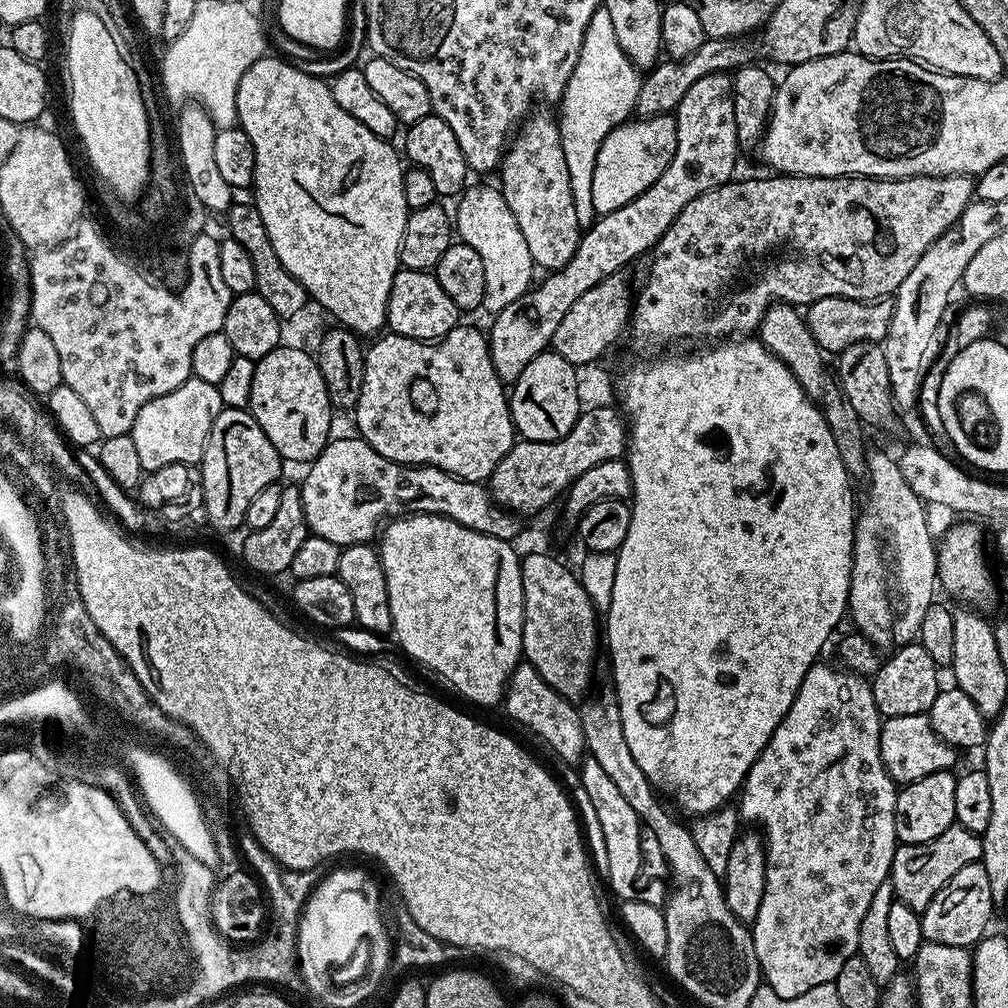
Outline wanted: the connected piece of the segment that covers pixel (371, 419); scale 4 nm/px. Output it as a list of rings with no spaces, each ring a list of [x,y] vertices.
[[[458,326],[441,340],[411,340],[395,334],[373,339],[364,353],[362,394],[354,409],[359,435],[378,454],[399,464],[441,468],[463,480],[487,481],[518,439],[512,425],[510,396],[494,370],[488,337],[476,328]]]

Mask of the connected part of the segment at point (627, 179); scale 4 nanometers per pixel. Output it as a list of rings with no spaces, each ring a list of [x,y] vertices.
[[[675,115],[645,116],[629,118],[619,124],[610,134],[606,134],[606,142],[598,150],[598,158],[594,166],[594,210],[598,214],[613,212],[626,202],[638,198],[670,166],[674,158],[674,150],[678,146],[678,130]]]

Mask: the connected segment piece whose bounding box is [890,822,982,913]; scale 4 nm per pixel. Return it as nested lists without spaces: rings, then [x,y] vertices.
[[[953,823],[951,828],[942,830],[938,838],[921,844],[900,844],[892,859],[890,883],[895,899],[906,902],[915,912],[923,913],[926,906],[962,870],[962,866],[975,864],[982,858],[982,842],[980,836],[964,829],[961,824]]]

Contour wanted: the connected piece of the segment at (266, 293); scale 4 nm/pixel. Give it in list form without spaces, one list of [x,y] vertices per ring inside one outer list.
[[[232,203],[228,207],[226,219],[228,219],[227,235],[234,242],[239,242],[246,250],[246,254],[250,254],[250,262],[254,266],[255,291],[262,298],[266,298],[270,310],[274,310],[276,316],[283,318],[297,313],[304,304],[309,303],[310,297],[307,290],[302,286],[302,282],[298,282],[298,278],[294,278],[294,274],[290,274],[290,270],[286,270],[286,266],[282,266],[278,254],[274,254],[270,234],[266,234],[266,226],[262,226],[262,214],[258,214],[255,203]]]

